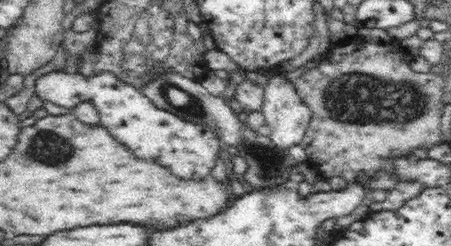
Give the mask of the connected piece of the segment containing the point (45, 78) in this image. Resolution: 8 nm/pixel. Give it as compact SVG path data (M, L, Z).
M108 70L93 72L91 76L51 71L36 80L35 93L42 100L69 110L81 102L92 102L100 114L99 124L117 142L125 144L141 160L153 160L161 166L167 166L169 172L183 180L203 180L209 176L219 158L219 150L224 146L209 124L183 120L167 109L157 108L139 88Z

